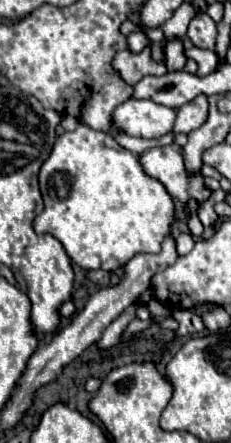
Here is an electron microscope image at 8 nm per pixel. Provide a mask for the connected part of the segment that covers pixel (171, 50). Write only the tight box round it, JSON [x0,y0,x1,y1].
[166,40,186,72]

